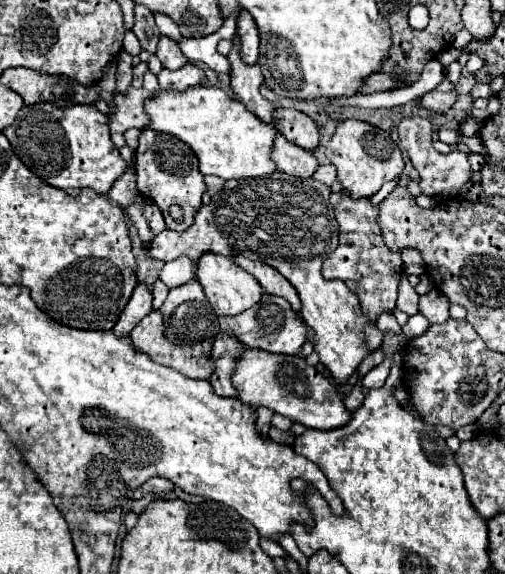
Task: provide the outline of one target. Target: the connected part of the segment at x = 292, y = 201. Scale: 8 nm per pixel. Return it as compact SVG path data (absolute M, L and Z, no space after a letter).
M272 173L270 177L258 177L258 179L242 179L242 181L226 181L224 191L212 197L210 205L204 205L196 213L196 221L186 231L162 231L152 243L150 243L150 255L158 261L174 261L182 255L186 255L192 263L198 263L198 259L204 253L218 253L226 257L244 255L250 259L258 259L276 271L280 271L298 291L302 301L302 319L308 327L316 333L316 345L314 351L320 355L320 363L328 369L330 377L336 385L348 383L348 379L356 373L364 357L376 349L380 349L384 333L376 327L376 323L366 321L358 295L350 291L342 281L332 279L326 281L320 273L324 259L336 249L338 245L338 223L334 217L334 209L330 205L330 187L322 185L316 179L300 179L286 173Z

